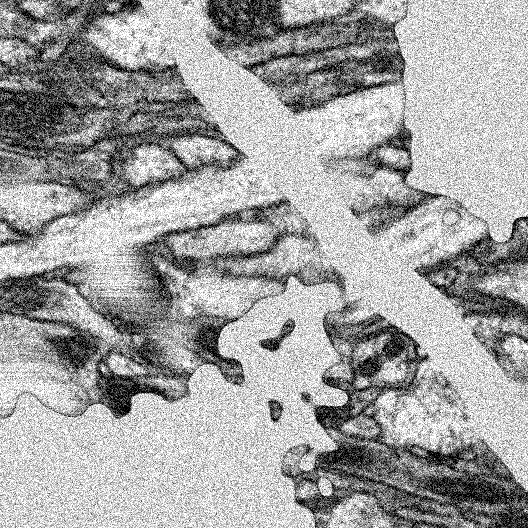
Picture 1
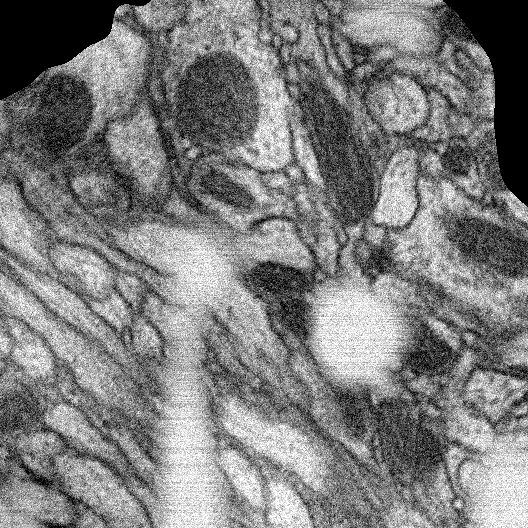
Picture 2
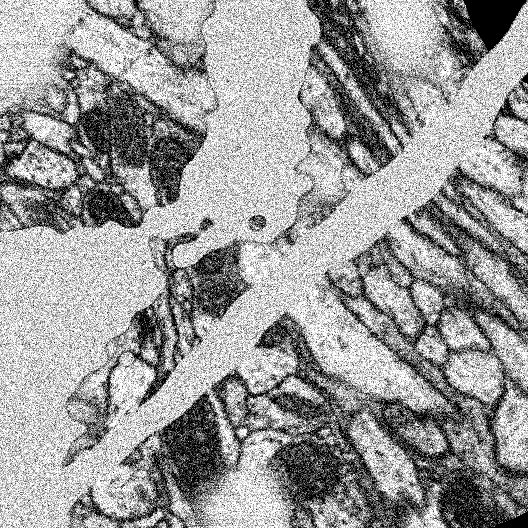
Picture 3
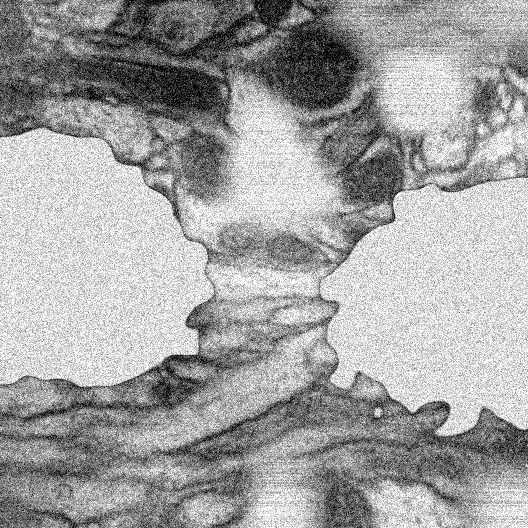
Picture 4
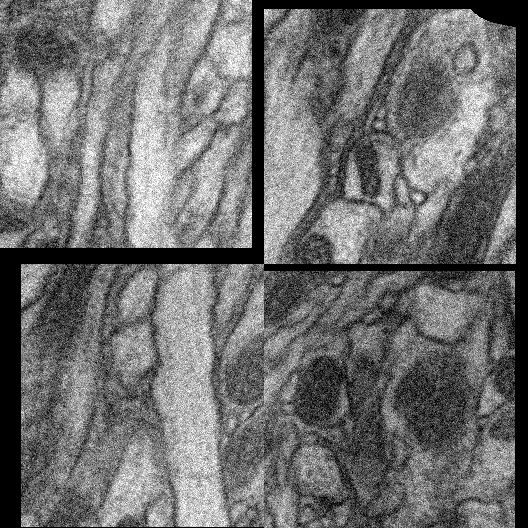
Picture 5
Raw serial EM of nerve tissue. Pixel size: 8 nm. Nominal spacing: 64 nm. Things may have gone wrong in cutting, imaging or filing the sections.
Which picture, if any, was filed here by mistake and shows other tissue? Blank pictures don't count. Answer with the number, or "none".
none

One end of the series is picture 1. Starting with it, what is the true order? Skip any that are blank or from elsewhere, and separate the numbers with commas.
1, 4, 5, 3, 2

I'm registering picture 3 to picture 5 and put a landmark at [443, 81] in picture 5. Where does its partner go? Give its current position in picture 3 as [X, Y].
[302, 493]

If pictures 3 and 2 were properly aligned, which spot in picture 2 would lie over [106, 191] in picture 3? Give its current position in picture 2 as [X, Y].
[424, 373]

